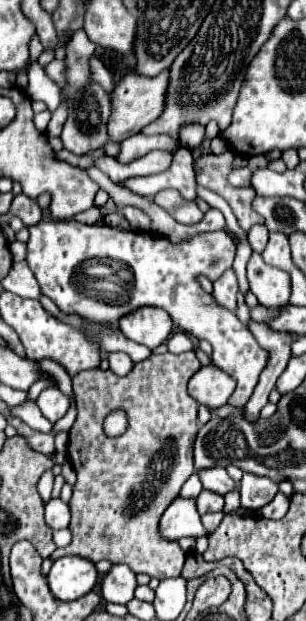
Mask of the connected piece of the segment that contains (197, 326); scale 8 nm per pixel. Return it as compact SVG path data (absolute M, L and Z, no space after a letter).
M75 219L41 221L39 225L29 227L29 233L31 237L27 241L27 263L39 281L41 293L53 299L63 313L77 313L91 321L115 323L121 319L121 315L129 315L129 311L145 305L165 309L181 331L209 341L213 347L213 365L217 365L237 381L237 389L233 391L229 403L243 407L249 401L249 395L253 393L253 387L257 385L257 379L269 361L269 353L259 347L251 331L237 319L237 315L225 311L223 307L217 307L213 297L205 293L197 281L199 275L207 275L211 281L215 281L227 269L231 269L237 251L233 233L221 229L213 233L197 233L181 243L173 243L167 237L153 235L149 231L119 231L105 223L85 225Z

